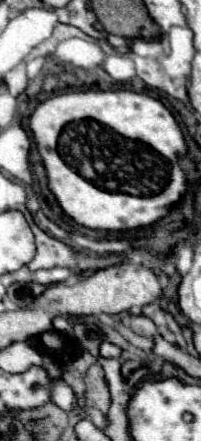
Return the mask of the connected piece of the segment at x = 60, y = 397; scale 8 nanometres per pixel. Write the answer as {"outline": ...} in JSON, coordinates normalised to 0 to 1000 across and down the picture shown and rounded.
{"outline":[[[279,862],[259,871],[259,912],[318,930],[358,930],[368,925],[368,884],[318,862]]]}

